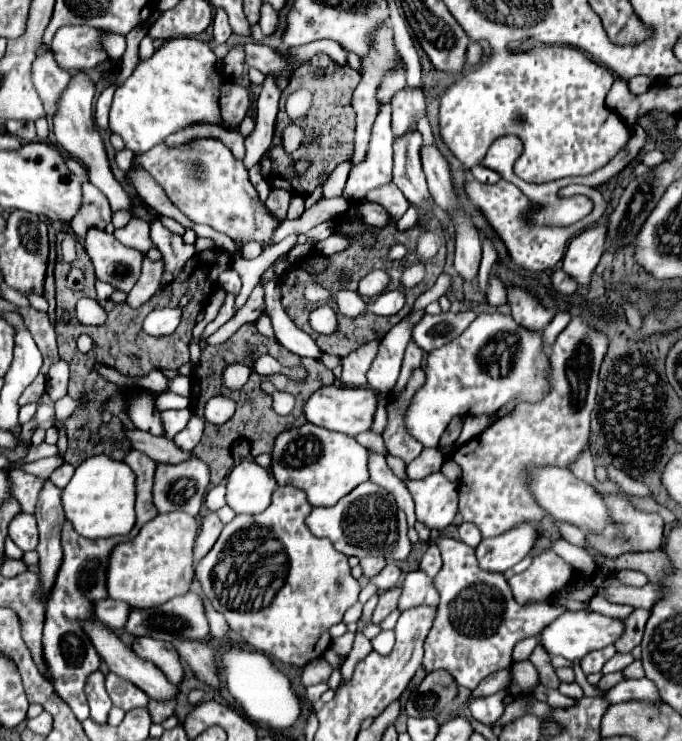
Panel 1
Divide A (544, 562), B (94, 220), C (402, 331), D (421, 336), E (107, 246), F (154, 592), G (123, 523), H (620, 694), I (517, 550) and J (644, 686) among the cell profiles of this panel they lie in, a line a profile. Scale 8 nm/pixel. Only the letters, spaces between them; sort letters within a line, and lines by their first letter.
A
B
C
D
E
F
G
H J
I

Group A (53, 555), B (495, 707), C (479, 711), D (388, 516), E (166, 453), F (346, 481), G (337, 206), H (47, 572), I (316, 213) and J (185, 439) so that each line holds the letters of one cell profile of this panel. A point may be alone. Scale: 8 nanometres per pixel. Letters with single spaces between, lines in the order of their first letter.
A H
B C
D
E
F
G I
J

